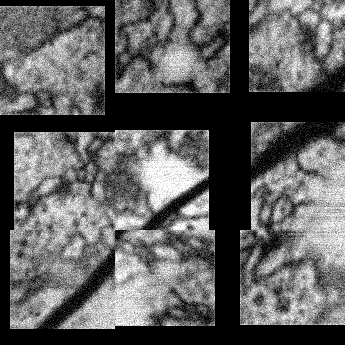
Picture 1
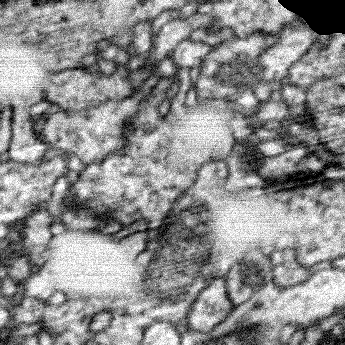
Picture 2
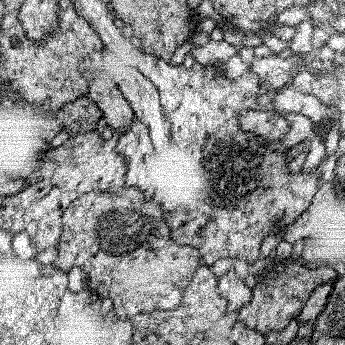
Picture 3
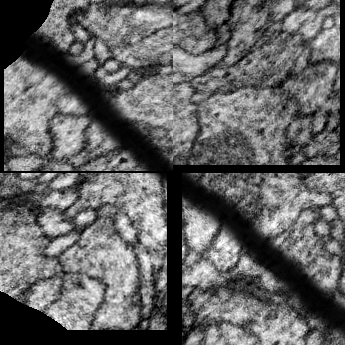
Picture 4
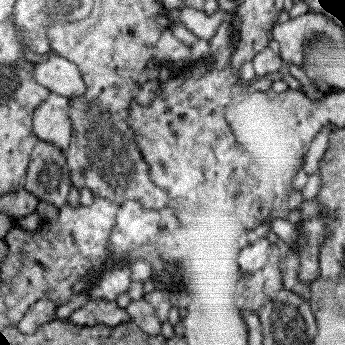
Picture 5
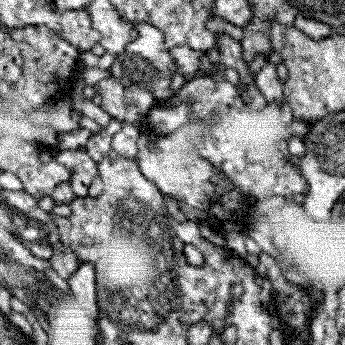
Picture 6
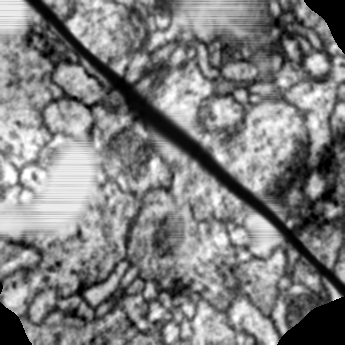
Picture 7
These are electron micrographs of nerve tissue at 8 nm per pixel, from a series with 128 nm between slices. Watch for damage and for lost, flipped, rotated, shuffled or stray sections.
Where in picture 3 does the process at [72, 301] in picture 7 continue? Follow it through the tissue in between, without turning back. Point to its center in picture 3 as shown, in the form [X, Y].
[0, 244]

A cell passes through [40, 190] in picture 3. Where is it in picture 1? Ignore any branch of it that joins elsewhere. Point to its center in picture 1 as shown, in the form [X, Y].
[280, 171]

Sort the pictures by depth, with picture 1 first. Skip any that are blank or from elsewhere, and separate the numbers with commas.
1, 4, 3, 7, 5, 2, 6

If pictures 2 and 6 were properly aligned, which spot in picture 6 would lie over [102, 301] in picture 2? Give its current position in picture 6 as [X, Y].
[200, 319]

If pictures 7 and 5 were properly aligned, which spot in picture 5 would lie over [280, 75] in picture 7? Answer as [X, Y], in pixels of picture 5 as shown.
[293, 65]

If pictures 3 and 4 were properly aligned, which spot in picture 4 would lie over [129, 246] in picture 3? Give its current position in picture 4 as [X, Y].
[228, 157]

